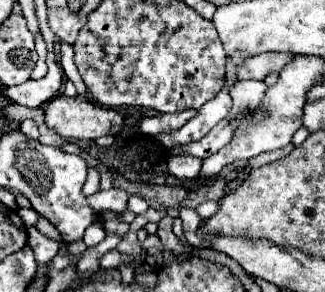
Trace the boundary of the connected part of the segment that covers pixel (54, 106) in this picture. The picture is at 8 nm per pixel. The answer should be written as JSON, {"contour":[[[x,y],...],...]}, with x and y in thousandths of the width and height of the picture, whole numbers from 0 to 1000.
{"contour":[[[182,322],[138,370],[138,425],[206,479],[298,479],[311,466],[360,466],[378,438],[378,397],[348,370],[323,370],[274,342],[268,329],[206,336],[200,322]]]}

